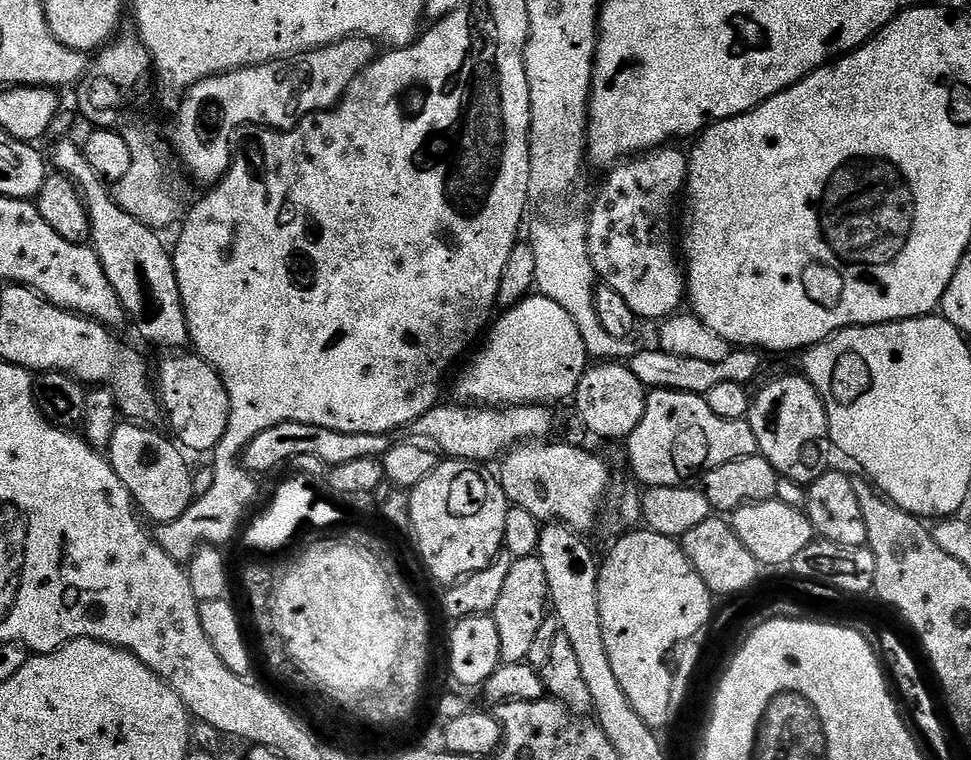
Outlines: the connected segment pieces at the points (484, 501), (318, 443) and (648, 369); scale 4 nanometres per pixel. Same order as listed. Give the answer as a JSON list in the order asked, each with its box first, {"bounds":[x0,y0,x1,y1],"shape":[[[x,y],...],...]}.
[{"bounds":[409,459,509,586],"shape":[[[445,459],[437,463],[434,471],[422,478],[418,486],[410,489],[409,510],[411,531],[416,534],[416,548],[428,567],[428,572],[440,583],[451,586],[478,570],[486,570],[490,562],[504,548],[506,514],[509,510],[508,496],[502,490],[499,479],[487,476],[479,463],[470,460]]]},{"bounds":[243,420,390,474],"shape":[[[291,420],[278,426],[270,426],[270,430],[262,430],[258,438],[254,438],[244,447],[243,467],[253,474],[272,472],[279,464],[287,460],[296,460],[299,456],[313,456],[321,460],[324,466],[346,466],[346,462],[354,462],[358,458],[380,458],[388,451],[390,440],[387,435],[377,434],[372,430],[341,430],[339,428],[323,428],[311,422]]]},{"bounds":[626,346,761,396],"shape":[[[652,346],[645,352],[633,351],[626,363],[628,369],[638,378],[638,382],[644,384],[645,389],[655,390],[669,388],[679,392],[693,392],[699,396],[705,396],[718,382],[738,382],[739,384],[751,385],[756,371],[760,368],[761,353],[756,350],[733,350],[722,362],[701,362],[698,358],[682,358],[678,354],[666,354],[659,347]]]}]

